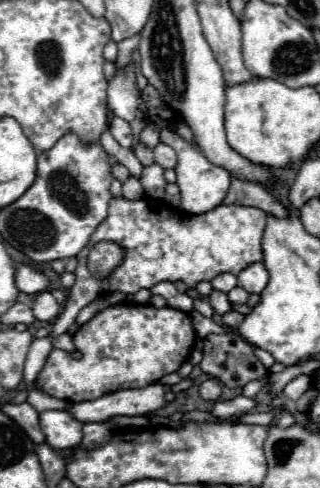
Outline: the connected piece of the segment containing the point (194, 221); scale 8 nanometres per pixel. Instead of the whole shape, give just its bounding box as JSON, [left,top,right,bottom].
[23,196,267,386]

